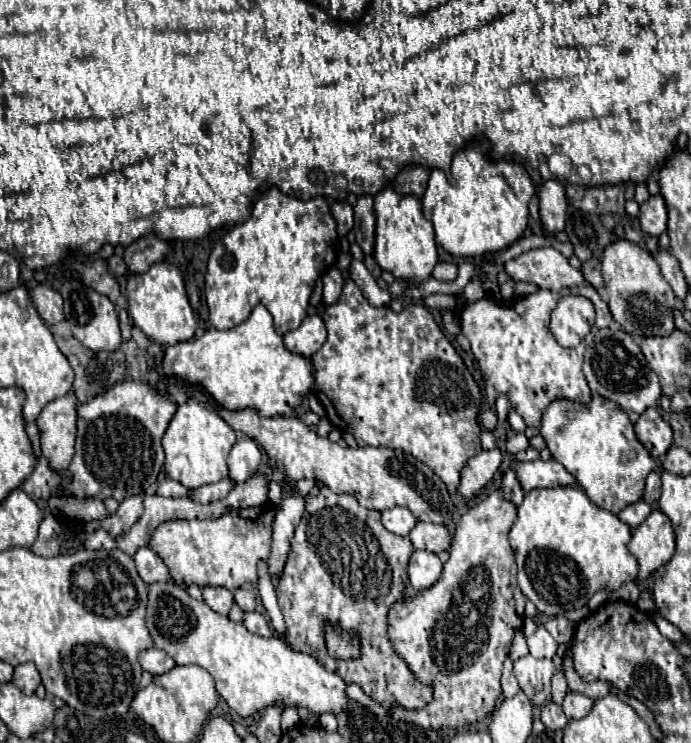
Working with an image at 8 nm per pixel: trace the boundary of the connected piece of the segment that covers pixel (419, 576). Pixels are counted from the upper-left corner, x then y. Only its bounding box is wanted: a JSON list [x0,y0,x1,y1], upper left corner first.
[407,550,443,590]

